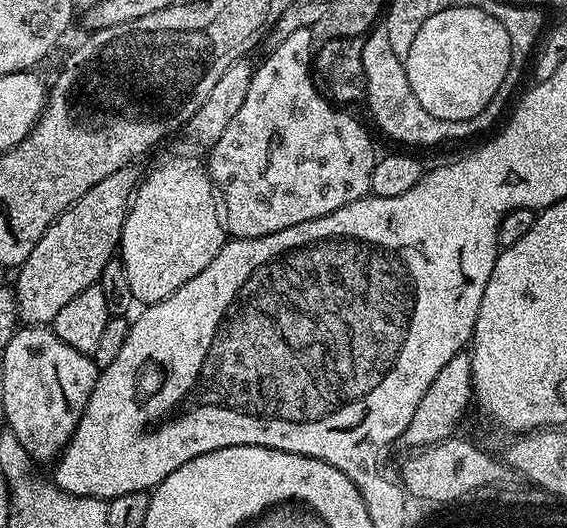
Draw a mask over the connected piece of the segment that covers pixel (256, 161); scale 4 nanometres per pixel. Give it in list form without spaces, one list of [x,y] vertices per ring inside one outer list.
[[[310,29],[298,30],[289,35],[278,47],[269,50],[262,62],[257,62],[252,83],[248,83],[248,95],[244,103],[240,103],[240,111],[228,122],[228,127],[220,139],[216,139],[214,145],[209,146],[210,161],[208,157],[208,172],[211,181],[214,182],[217,192],[220,194],[220,205],[224,210],[224,228],[231,238],[239,237],[263,237],[272,235],[276,231],[284,231],[284,227],[296,227],[296,223],[308,223],[317,217],[328,215],[340,207],[344,207],[353,201],[359,201],[361,197],[370,193],[370,180],[374,170],[376,152],[374,145],[370,142],[370,133],[354,117],[349,117],[349,112],[335,107],[319,93],[314,86],[312,76],[312,54],[316,46],[313,43],[313,35]]]

